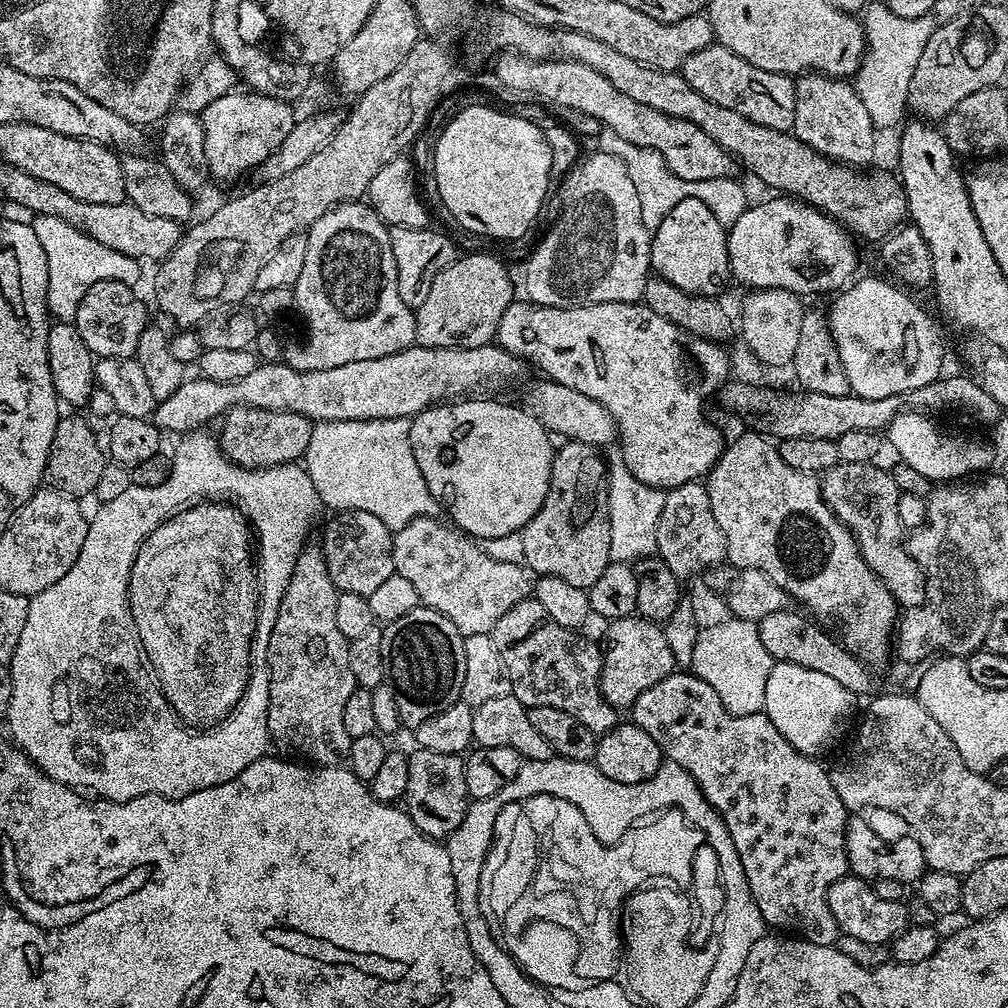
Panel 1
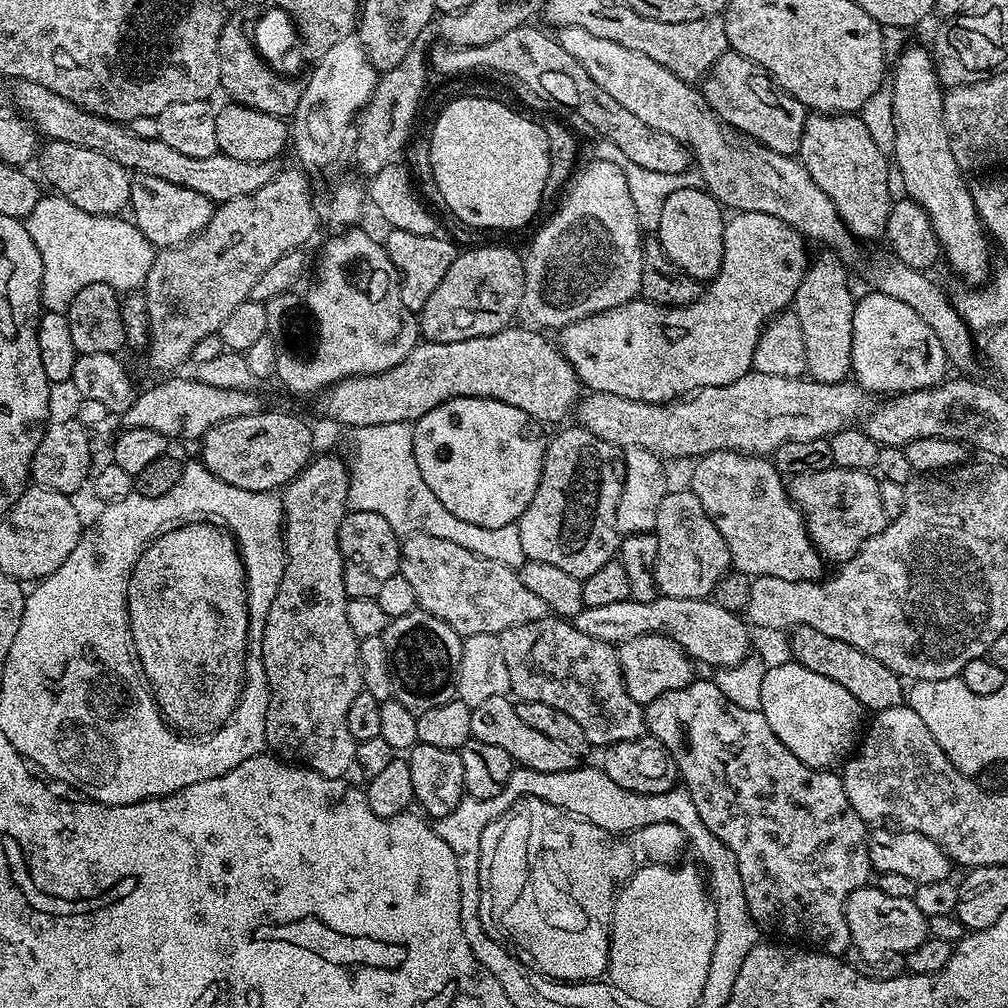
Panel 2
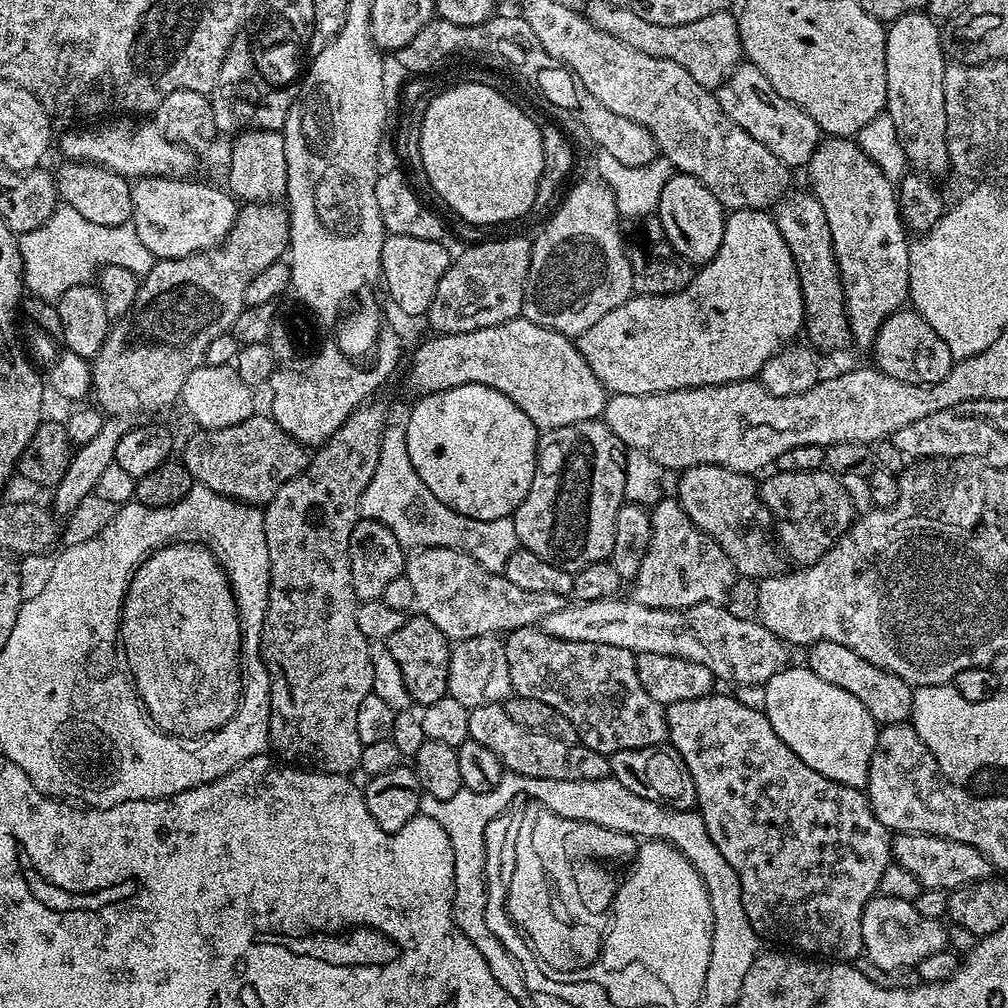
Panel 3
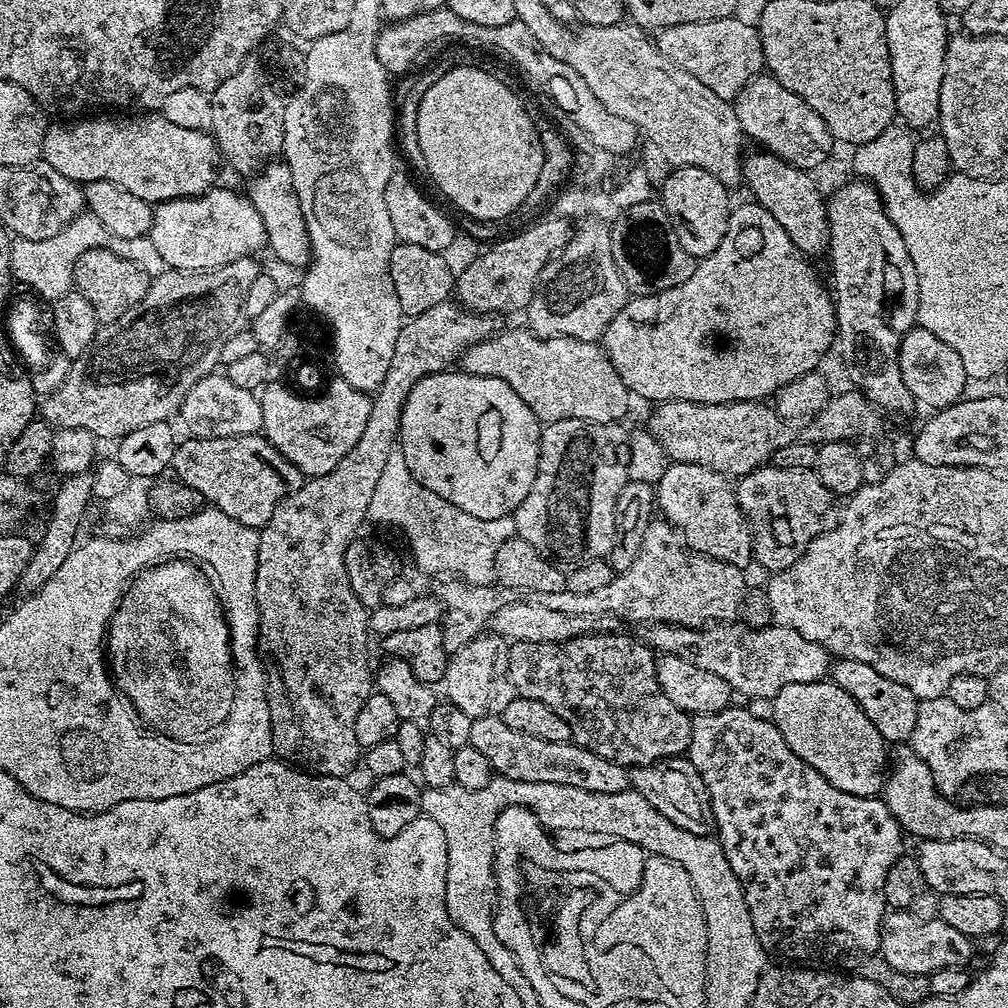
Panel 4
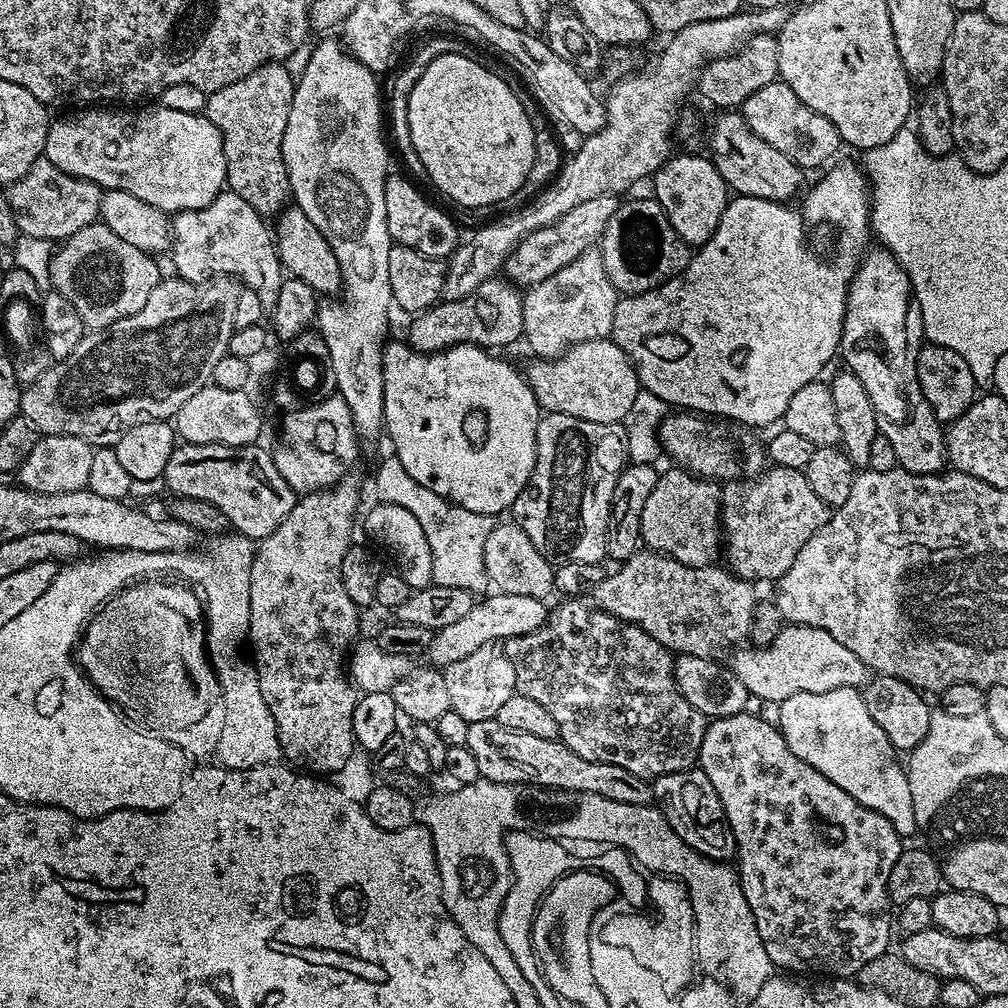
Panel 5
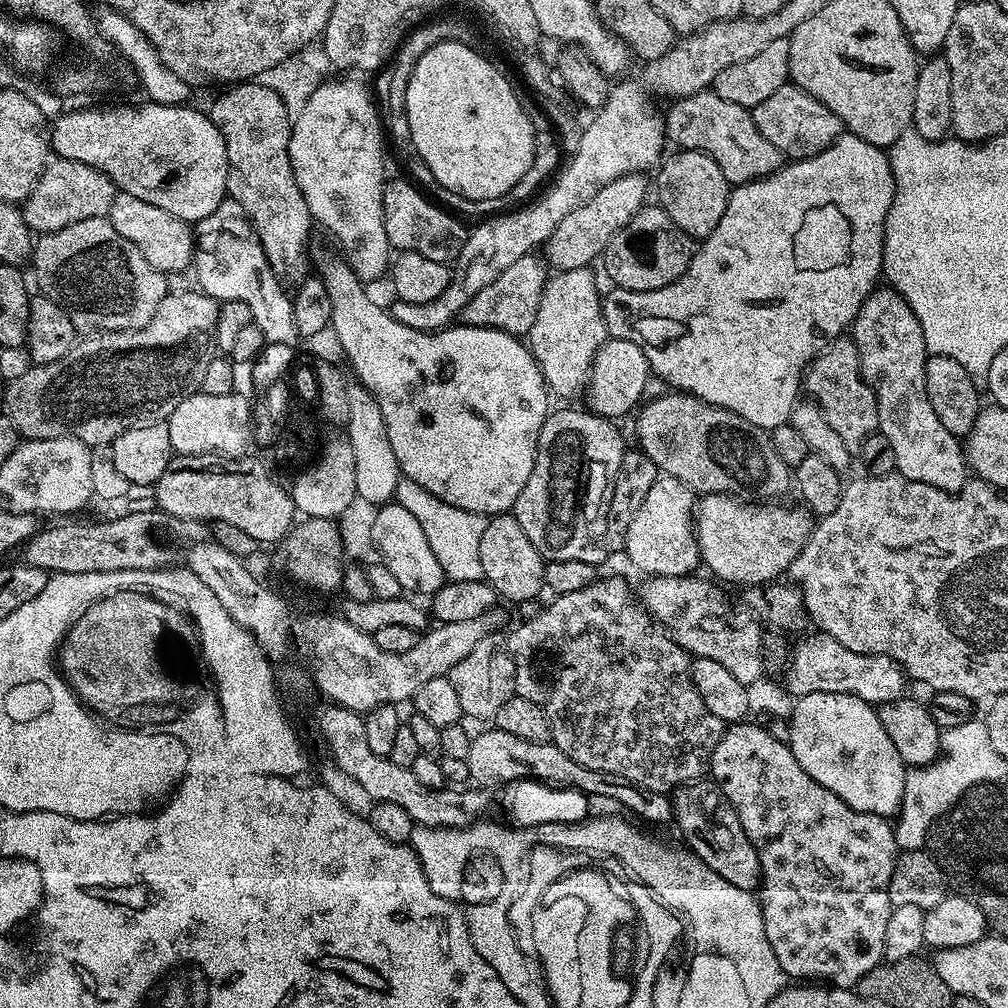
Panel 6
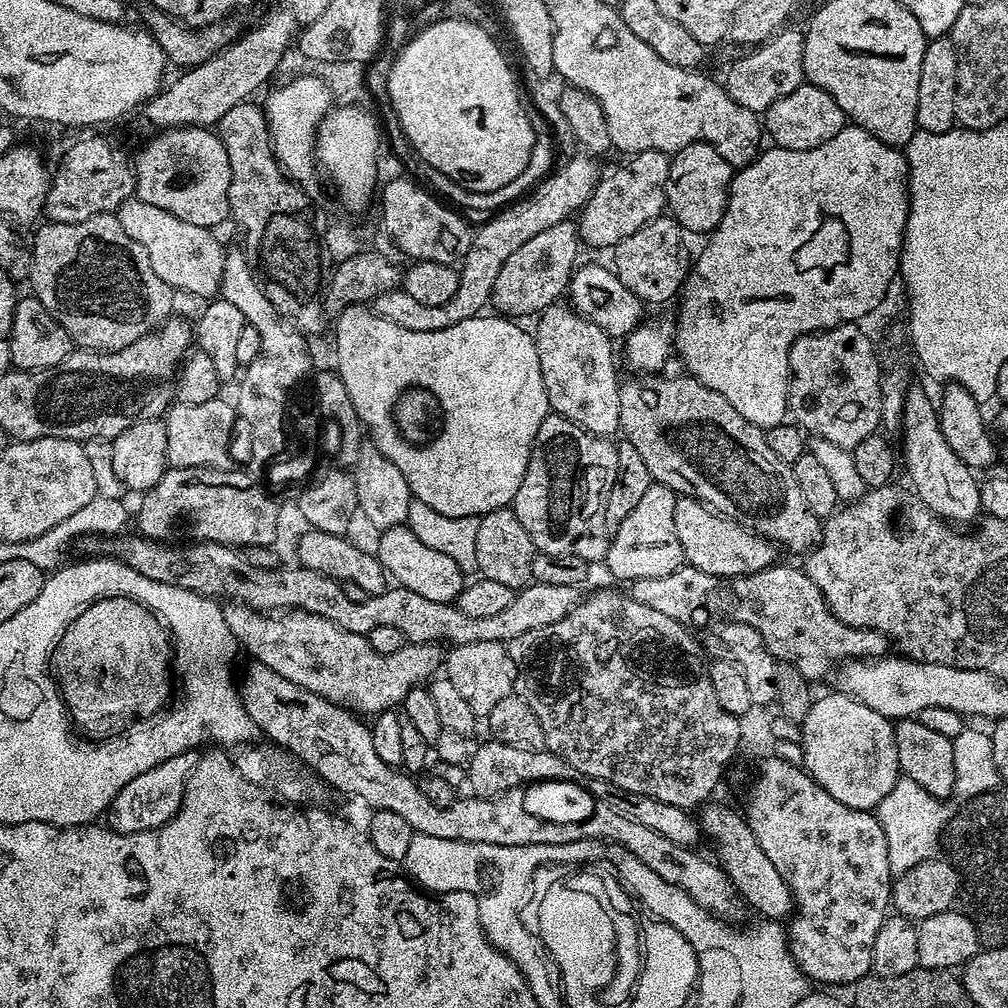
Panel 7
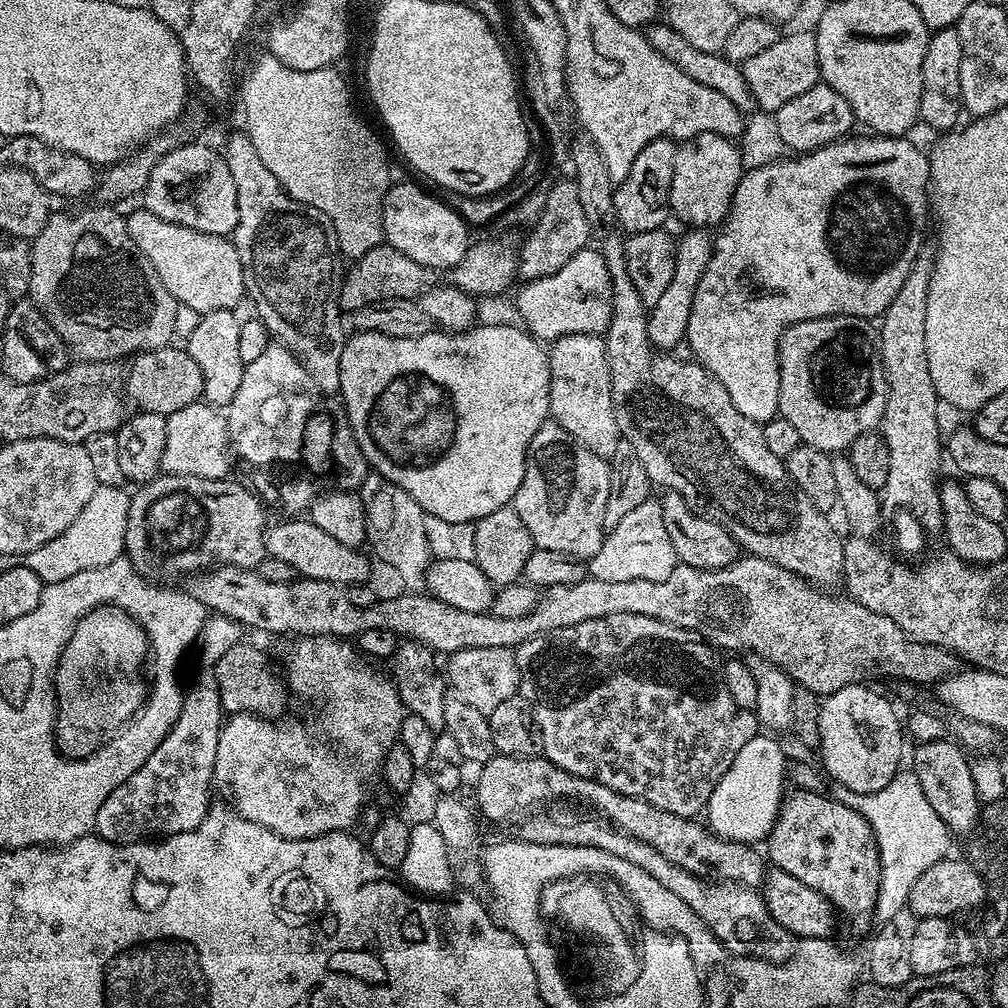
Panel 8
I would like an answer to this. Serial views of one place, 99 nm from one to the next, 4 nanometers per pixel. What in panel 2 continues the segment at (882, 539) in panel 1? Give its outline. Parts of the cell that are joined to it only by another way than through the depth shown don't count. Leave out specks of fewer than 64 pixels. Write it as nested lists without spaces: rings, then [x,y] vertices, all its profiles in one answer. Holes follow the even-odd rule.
[[[835,466],[830,470],[791,477],[790,495],[804,515],[810,538],[821,556],[835,562],[848,560],[871,536],[876,536],[888,525],[890,516],[884,513],[880,486],[881,481],[871,471]]]

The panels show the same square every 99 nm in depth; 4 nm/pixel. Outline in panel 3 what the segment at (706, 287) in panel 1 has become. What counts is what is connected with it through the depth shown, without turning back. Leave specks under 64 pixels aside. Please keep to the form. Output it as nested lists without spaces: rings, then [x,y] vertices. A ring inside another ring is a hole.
[[[674,174],[666,186],[662,186],[658,219],[666,243],[689,264],[709,264],[718,254],[718,246],[722,246],[726,209],[718,202],[718,198],[714,198],[714,194],[710,194],[710,190],[706,190],[706,186],[702,186],[702,182],[698,182],[698,178]]]

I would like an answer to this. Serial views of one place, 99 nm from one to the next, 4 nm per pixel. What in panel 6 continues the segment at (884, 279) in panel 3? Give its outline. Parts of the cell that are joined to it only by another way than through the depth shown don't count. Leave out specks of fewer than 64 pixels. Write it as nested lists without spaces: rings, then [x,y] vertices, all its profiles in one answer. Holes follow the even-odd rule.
[[[877,287],[866,298],[866,302],[862,302],[850,329],[850,339],[856,347],[864,381],[872,387],[876,395],[878,430],[886,438],[886,442],[890,442],[890,450],[894,450],[896,472],[938,490],[959,492],[970,480],[966,452],[958,437],[950,434],[946,426],[942,426],[938,414],[934,414],[934,406],[930,406],[930,398],[926,394],[926,362],[930,353],[926,338],[922,338],[922,326],[918,326],[918,318],[914,318],[910,306],[898,295],[895,288]]]

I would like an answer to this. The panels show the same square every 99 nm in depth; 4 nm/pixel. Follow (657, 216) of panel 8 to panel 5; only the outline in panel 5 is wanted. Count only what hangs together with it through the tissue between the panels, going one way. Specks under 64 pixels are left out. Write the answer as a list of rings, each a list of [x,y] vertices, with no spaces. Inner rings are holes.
[[[615,195],[590,198],[582,202],[582,206],[574,206],[570,214],[562,214],[562,218],[558,218],[550,226],[534,230],[508,255],[507,279],[517,286],[531,286],[550,278],[550,274],[558,274],[562,266],[574,262],[574,258],[599,245],[600,235],[606,230],[606,222],[614,218],[614,210],[617,207],[618,200]]]

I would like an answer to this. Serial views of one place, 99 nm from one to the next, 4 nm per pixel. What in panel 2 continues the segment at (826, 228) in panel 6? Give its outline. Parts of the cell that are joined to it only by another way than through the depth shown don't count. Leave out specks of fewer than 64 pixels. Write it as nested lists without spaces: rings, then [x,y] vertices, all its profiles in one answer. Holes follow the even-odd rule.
[[[757,212],[735,213],[724,225],[724,253],[722,254],[720,273],[716,275],[715,280],[711,281],[701,291],[696,301],[683,306],[673,306],[670,304],[655,304],[649,300],[637,298],[626,302],[622,306],[614,306],[610,310],[602,310],[593,316],[575,320],[573,324],[568,324],[565,328],[559,329],[558,336],[560,336],[560,340],[558,339],[558,347],[560,353],[568,359],[574,374],[580,379],[581,385],[585,389],[594,392],[605,392],[606,394],[618,394],[622,398],[630,398],[647,404],[671,404],[674,400],[679,400],[697,392],[699,388],[726,386],[730,382],[742,378],[742,374],[752,371],[754,350],[758,346],[758,338],[762,334],[762,330],[773,316],[778,316],[785,311],[791,305],[792,299],[796,297],[798,282],[802,282],[804,271],[807,270],[810,263],[810,252],[804,249],[804,244],[806,245],[805,237],[801,236],[786,222],[782,222],[770,214],[758,214]]]

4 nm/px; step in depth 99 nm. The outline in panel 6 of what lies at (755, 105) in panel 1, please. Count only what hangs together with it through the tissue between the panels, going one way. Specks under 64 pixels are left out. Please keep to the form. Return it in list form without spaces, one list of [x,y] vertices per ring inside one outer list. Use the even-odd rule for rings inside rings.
[[[791,82],[774,90],[774,94],[770,94],[770,98],[766,98],[766,102],[758,102],[758,106],[751,109],[751,114],[754,118],[754,126],[758,126],[758,130],[762,130],[762,135],[774,146],[778,146],[780,153],[789,161],[805,160],[814,158],[814,154],[822,154],[822,150],[835,144],[836,139],[845,131],[843,122],[838,118],[838,114],[834,114],[834,110],[826,110],[826,106],[822,106],[822,102],[818,102],[818,98],[806,94]]]

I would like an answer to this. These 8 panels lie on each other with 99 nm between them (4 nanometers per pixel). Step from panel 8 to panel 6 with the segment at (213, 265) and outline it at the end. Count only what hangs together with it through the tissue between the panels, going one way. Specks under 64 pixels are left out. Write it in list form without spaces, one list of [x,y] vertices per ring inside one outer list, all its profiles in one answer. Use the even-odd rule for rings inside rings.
[[[117,191],[114,203],[110,206],[108,221],[126,238],[126,242],[134,242],[142,258],[154,266],[154,270],[165,274],[184,272],[194,264],[194,228],[189,221],[174,218],[174,214],[166,214],[159,206],[150,206],[150,202],[142,202],[142,198],[134,198],[134,194]]]

